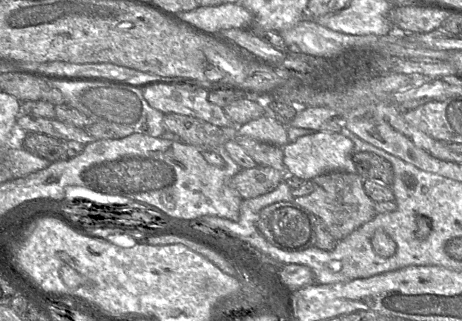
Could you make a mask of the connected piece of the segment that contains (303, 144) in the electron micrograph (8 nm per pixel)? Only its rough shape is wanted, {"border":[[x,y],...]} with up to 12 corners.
{"border":[[316,131],[282,148],[285,171],[313,180],[356,173],[354,144]]}

